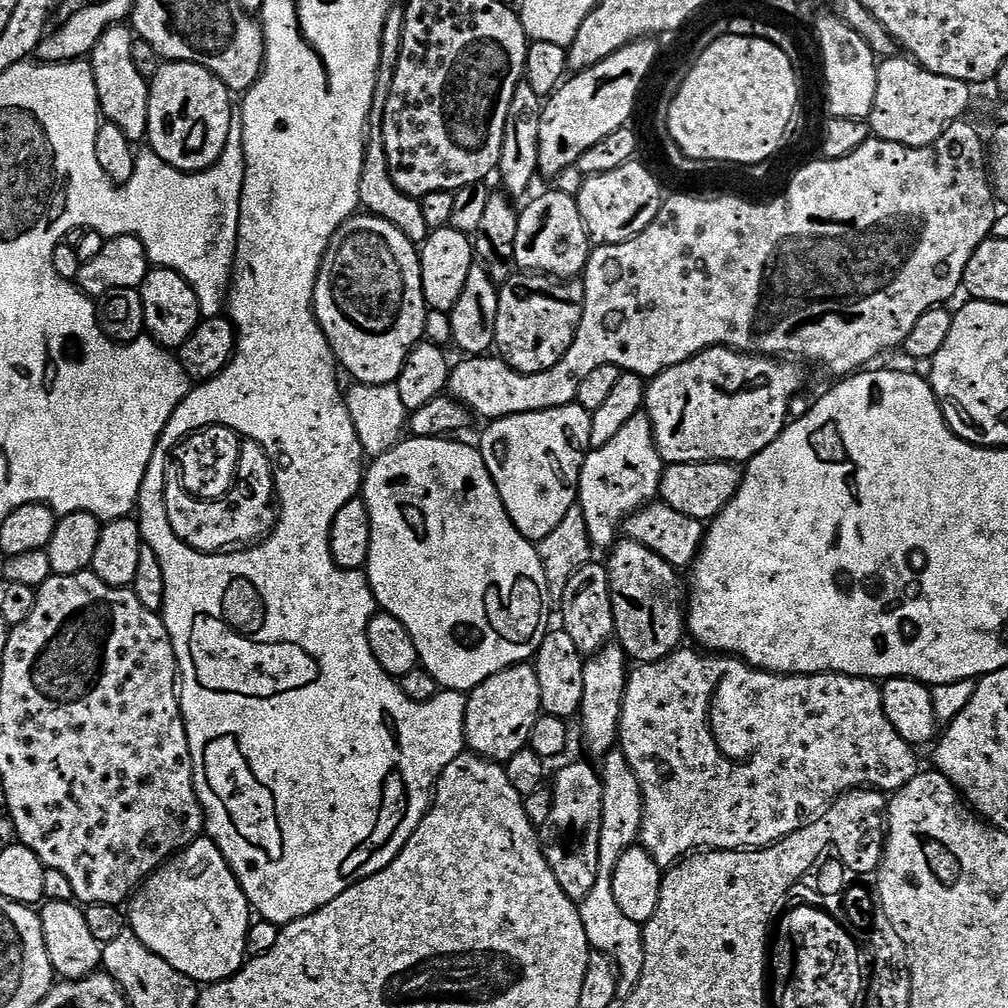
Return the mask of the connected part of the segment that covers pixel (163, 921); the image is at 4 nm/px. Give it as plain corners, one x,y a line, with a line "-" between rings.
201,838
177,852
171,860
165,860
131,897
126,908
126,920
130,931
158,958
166,958
174,970
186,974
197,985
207,986
230,978
246,963
246,938
248,926
254,919
246,894
238,878
230,870
222,850
214,841

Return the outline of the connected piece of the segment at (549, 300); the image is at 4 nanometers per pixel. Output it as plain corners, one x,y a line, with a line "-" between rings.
514,274
499,285
495,351
515,372
550,370
572,345
584,309
584,286
576,278

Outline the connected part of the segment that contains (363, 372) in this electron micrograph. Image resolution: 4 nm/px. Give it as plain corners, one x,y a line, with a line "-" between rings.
357,214
353,216
352,219
345,222
332,236
332,241
326,250
324,261
320,267
320,273
316,279
316,299
314,301
314,307
316,309
316,321
320,323
322,330
326,334
326,338
330,342
332,352
336,356
337,365
339,365
343,371
345,368
345,370
353,376
351,379
355,381
355,383
395,384
397,378
402,374
402,366
406,362
410,350
425,339
425,324
427,322
429,307
425,304
424,295
422,294
422,270
420,269
420,253
417,245
412,244
410,238
406,238
406,234
402,234
402,230
390,226
390,222
386,222
382,218
371,214

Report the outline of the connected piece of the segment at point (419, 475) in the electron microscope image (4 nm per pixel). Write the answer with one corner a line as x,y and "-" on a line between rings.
412,436
401,439
386,454
375,457
367,465
362,485
362,499
370,514
370,554
366,565
368,585
377,605
389,612
406,630
410,630
410,638
414,638
414,646
418,646
418,658
422,667
435,678
441,689
449,692
469,693
479,684
486,682
494,674
512,668
515,664
531,661
548,636
550,625
548,619
554,616
554,603
548,592
546,570
543,569
542,558
539,557
537,545
525,538
510,522
510,514
506,514
506,506
502,506
502,498
498,498
498,486
494,486
494,478
490,478
490,470
486,470
486,462
482,458
479,447
459,444
456,438
431,436
422,438

